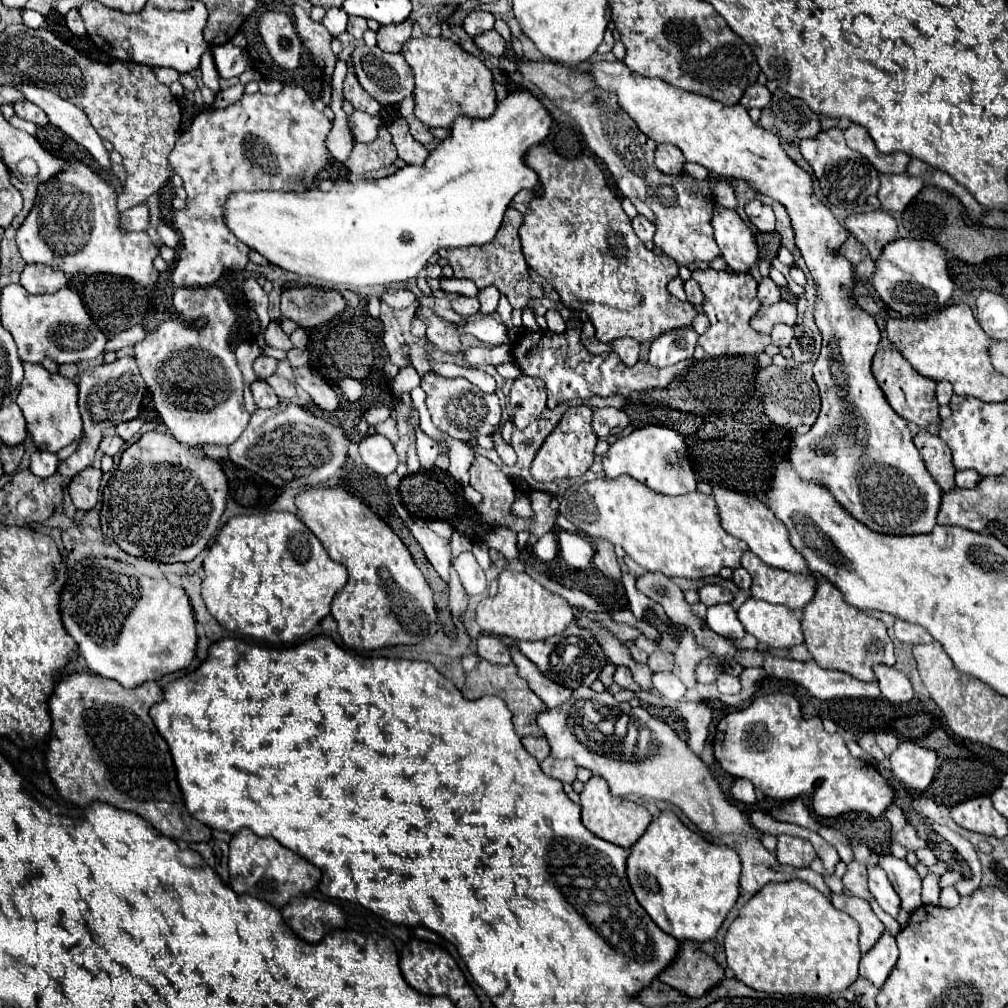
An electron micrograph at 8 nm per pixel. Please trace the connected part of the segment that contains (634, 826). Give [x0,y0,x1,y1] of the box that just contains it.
[581,777,653,849]

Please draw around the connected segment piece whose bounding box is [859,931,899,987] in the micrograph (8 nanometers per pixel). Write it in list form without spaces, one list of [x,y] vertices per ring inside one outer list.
[[[885,931],[875,943],[873,951],[861,957],[859,975],[865,979],[871,979],[875,987],[881,987],[883,981],[889,977],[891,969],[895,967],[897,957],[899,957],[899,949],[897,949],[895,937],[889,931]]]

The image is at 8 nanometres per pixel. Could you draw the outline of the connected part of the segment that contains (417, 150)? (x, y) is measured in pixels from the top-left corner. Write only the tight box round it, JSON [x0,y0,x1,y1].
[389,117,429,165]

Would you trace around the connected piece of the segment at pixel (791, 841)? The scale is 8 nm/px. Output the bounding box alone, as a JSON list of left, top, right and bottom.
[777,835,817,869]

